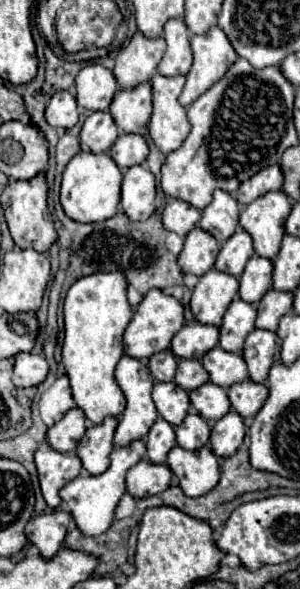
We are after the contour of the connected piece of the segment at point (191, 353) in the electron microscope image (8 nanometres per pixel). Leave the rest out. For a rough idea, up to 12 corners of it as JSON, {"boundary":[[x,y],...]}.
{"boundary":[[186,325],[170,345],[178,359],[202,359],[218,327]]}

